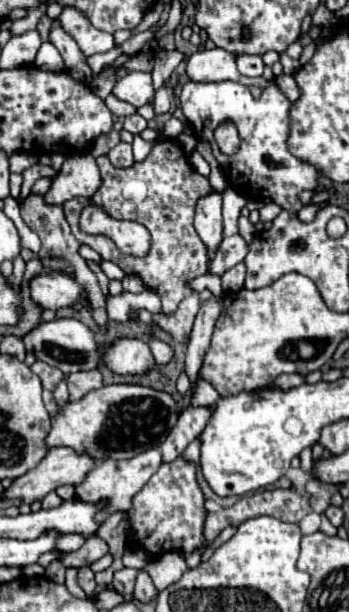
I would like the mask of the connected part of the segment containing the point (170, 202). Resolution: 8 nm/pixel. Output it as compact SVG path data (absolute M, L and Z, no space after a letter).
M161 140L153 146L149 156L141 162L137 162L131 168L115 168L107 156L97 158L97 166L101 172L101 186L93 196L93 202L103 206L113 218L119 220L133 220L143 224L151 234L151 248L147 256L127 256L117 246L103 236L87 236L79 230L79 212L83 208L83 198L73 198L63 204L65 218L71 226L73 236L81 242L91 246L95 252L101 254L101 258L117 264L119 256L119 268L125 274L135 274L143 280L143 284L149 290L159 292L163 302L163 312L171 314L175 312L177 304L189 296L193 290L187 286L187 282L195 276L201 276L207 272L209 266L209 248L203 244L199 234L193 228L193 214L195 214L195 202L207 194L209 180L203 178L197 170L193 170L187 162L187 156L179 142L175 140Z

